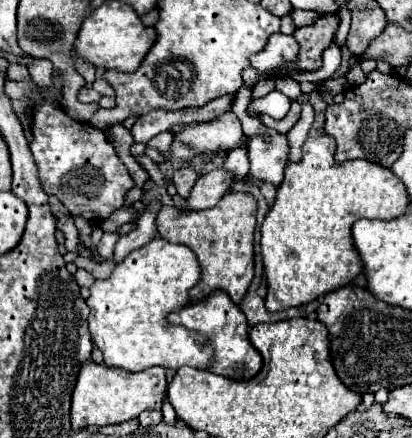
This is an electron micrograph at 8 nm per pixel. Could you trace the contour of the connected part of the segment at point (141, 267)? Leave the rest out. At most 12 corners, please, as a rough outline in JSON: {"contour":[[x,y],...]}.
{"contour":[[156,236],[90,286],[108,368],[204,370],[204,338],[166,320],[200,266]]}

